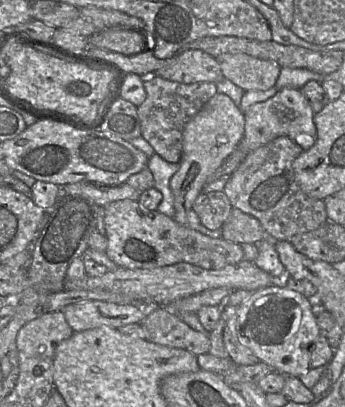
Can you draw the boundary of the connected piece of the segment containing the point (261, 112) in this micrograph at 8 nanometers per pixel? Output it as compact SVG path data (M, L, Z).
M285 87L266 101L251 105L243 114L244 135L238 148L246 155L279 136L287 136L297 145L300 141L308 141L308 148L314 144L317 138L314 123L315 113L301 89Z

